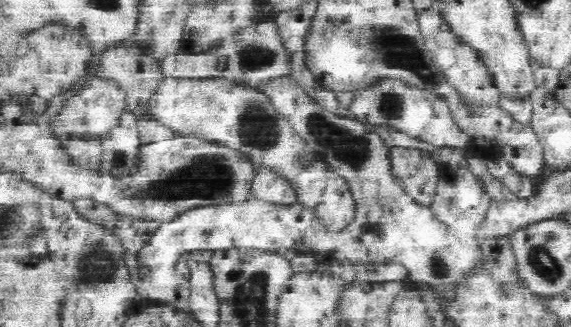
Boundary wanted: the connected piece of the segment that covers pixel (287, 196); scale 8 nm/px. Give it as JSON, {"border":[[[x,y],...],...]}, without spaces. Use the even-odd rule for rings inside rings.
{"border":[[[263,163],[254,164],[252,196],[276,203],[294,203],[299,194],[293,179],[288,179],[280,169]]]}

